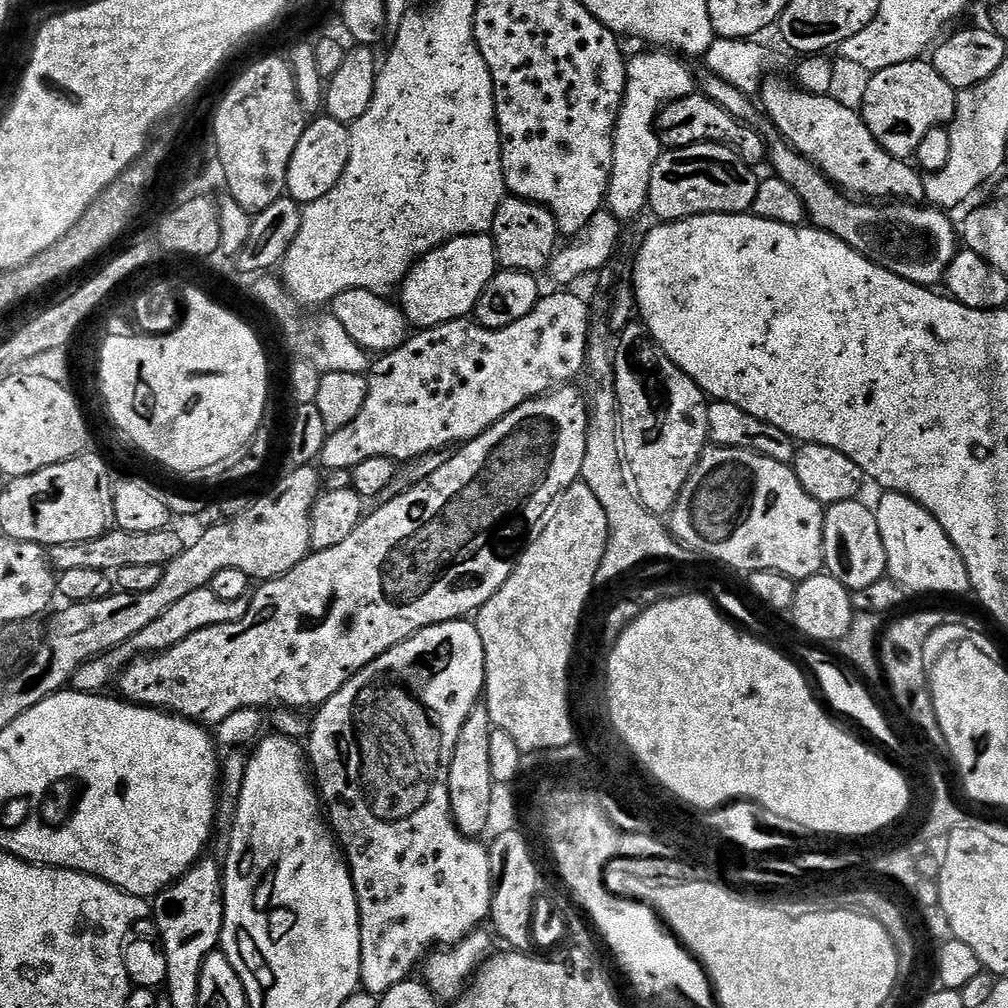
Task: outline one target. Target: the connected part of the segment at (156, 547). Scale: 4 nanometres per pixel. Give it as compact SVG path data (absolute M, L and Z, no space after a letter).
M113 527L111 532L98 538L90 538L86 542L51 545L47 549L48 563L57 573L66 570L102 570L114 574L119 568L160 570L164 565L174 562L174 558L178 558L178 554L182 554L186 547L186 540L172 531L171 527L167 527L162 530L150 530L150 534L134 534L130 530Z

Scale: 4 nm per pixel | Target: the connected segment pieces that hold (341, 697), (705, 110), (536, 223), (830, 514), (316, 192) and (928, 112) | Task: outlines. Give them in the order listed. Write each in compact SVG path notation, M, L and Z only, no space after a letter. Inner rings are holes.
M471 619L451 620L435 624L433 628L414 634L406 642L386 650L374 662L370 662L361 672L354 674L344 683L342 690L334 694L325 704L320 705L315 713L316 721L311 721L310 731L306 737L306 756L310 761L310 772L318 789L319 799L326 809L326 820L338 841L348 869L352 871L354 894L360 911L360 988L374 997L382 997L386 990L398 986L398 982L409 979L412 972L433 950L441 946L457 944L462 938L477 931L480 924L489 919L492 911L492 875L490 874L489 849L480 845L479 839L464 836L456 829L450 810L450 794L448 793L448 775L450 774L450 758L454 754L454 746L458 742L458 734L462 734L462 726L466 726L466 718L470 718L470 710L478 706L484 695L484 651L482 638L478 638L478 630Z
M693 94L670 102L656 115L656 133L659 134L661 145L665 149L685 148L691 144L720 144L724 148L732 149L749 168L756 170L763 160L765 163L770 148L766 140L764 144L760 133L748 127L752 126L703 94Z
M508 194L500 201L490 235L494 242L497 265L509 272L543 273L558 251L556 219L548 208L543 208L533 200L524 200L521 196Z
M863 499L847 500L827 505L824 513L824 568L827 575L838 578L842 586L852 592L861 592L866 586L874 586L874 582L885 579L888 570L886 546L882 542L882 534L878 530L878 518L871 507L863 504Z
M320 114L315 117L316 121L309 123L304 129L302 138L298 138L298 146L294 146L294 158L290 158L290 166L286 174L286 192L291 199L295 200L297 204L303 206L310 202L318 202L318 198L323 198L325 194L330 194L330 190L334 190L334 186L338 186L338 178L342 178L342 170L346 170L346 162L350 162L350 128L349 125L338 122L334 118L330 118L326 114Z
M921 58L902 62L898 66L890 66L881 72L871 73L867 80L868 85L864 88L864 101L858 104L858 111L864 117L870 134L874 134L878 143L899 160L915 157L919 143L930 130L951 125L955 118L957 89L952 88L950 82L946 82L946 78L942 78L942 74L938 74L938 70L934 70L934 66L927 59Z

